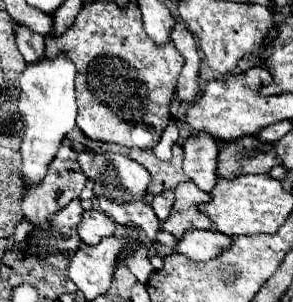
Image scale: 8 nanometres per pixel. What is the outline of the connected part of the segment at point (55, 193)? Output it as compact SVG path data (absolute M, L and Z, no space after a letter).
M69 138L63 140L57 156L53 158L53 162L49 164L49 170L47 170L47 176L31 186L31 188L25 188L25 194L23 194L23 200L21 200L21 208L23 208L23 214L35 224L35 226L47 226L47 220L51 214L55 214L59 208L67 206L73 198L79 198L81 190L85 188L85 182L87 182L87 176L83 174L83 170L79 168L79 162L77 162L77 156L81 152L85 152L87 148L83 144L73 144Z

